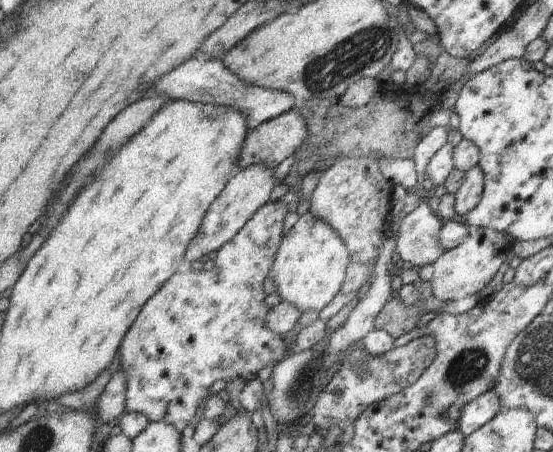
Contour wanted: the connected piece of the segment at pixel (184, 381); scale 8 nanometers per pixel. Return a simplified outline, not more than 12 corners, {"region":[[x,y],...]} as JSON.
{"region":[[286,204],[172,276],[119,350],[127,411],[192,425],[288,357],[266,326]]}

